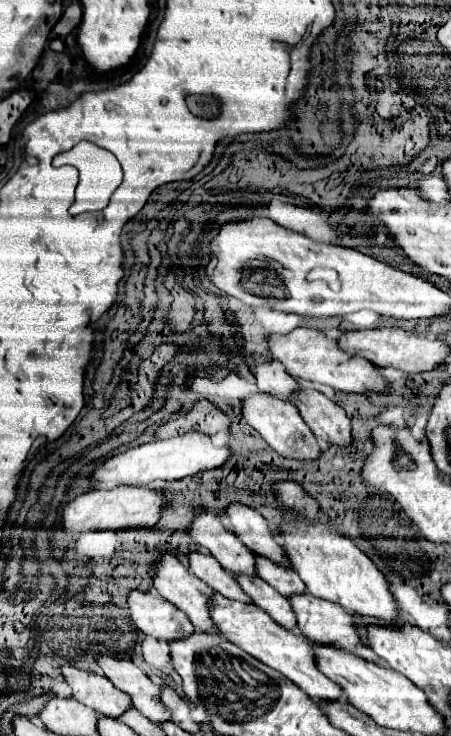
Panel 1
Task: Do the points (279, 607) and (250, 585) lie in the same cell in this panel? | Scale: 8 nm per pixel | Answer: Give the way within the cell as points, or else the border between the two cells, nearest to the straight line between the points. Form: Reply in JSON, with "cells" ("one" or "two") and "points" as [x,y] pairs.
{"cells":"one","points":[[262,601]]}

